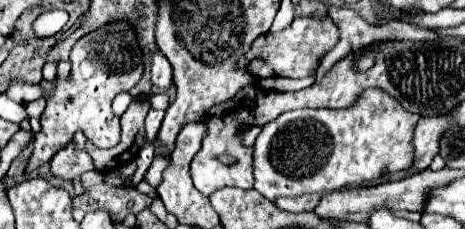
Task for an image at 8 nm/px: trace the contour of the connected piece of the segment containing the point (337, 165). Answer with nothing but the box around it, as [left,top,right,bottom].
[254,89,420,199]

